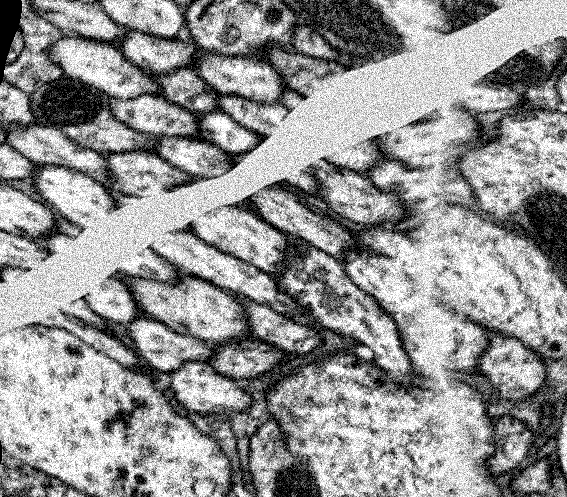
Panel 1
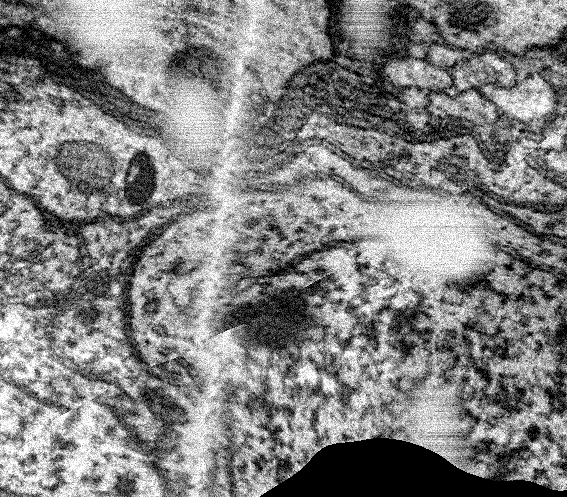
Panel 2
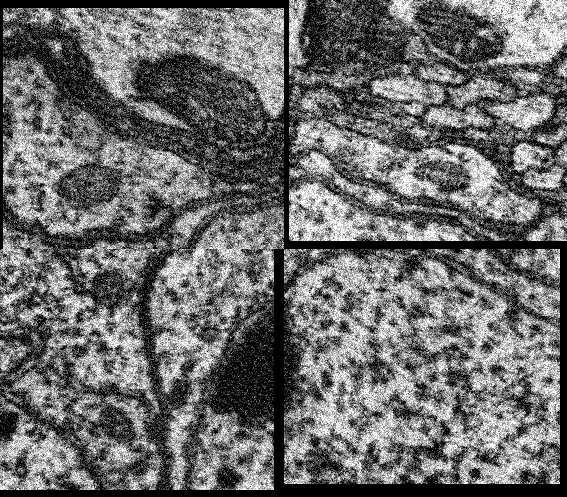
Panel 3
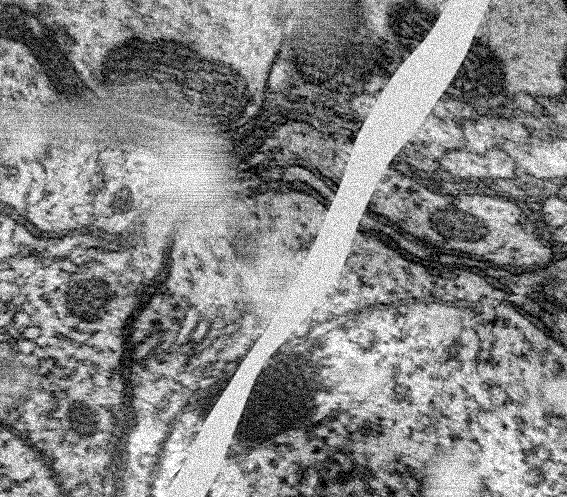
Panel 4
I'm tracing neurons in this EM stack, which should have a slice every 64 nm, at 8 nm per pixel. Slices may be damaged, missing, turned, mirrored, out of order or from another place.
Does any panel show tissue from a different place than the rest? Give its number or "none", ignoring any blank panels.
1

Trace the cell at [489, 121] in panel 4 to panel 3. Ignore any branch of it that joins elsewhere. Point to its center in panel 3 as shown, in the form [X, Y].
[484, 87]

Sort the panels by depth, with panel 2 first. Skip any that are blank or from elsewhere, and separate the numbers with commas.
2, 3, 4

